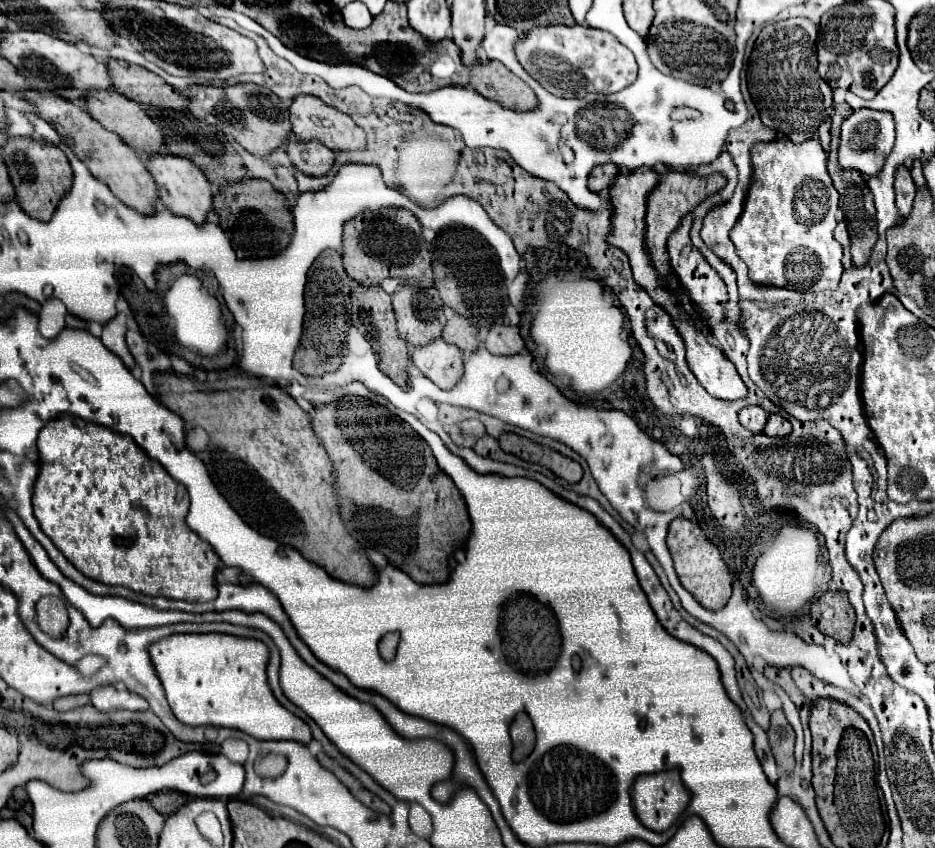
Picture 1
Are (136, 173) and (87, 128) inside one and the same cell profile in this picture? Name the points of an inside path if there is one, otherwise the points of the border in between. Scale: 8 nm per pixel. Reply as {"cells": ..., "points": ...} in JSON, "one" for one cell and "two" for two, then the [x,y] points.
{"cells":"one","points":[[108,155]]}

